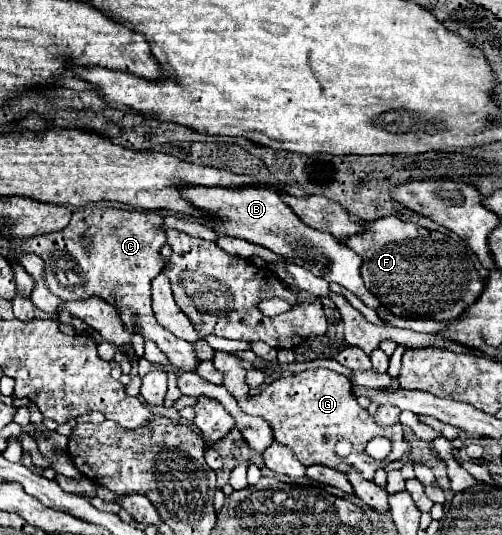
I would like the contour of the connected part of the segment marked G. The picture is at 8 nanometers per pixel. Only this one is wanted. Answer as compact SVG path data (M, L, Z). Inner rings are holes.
M215 352L213 366L223 374L223 386L237 400L239 408L245 414L263 418L273 430L273 440L277 444L289 446L293 450L295 458L303 466L321 464L321 466L335 468L343 474L357 470L363 474L365 480L373 480L373 474L379 468L385 468L389 462L411 460L411 446L403 438L403 426L393 424L393 426L383 428L383 426L375 424L375 420L369 416L369 412L357 404L357 398L351 392L349 378L345 378L337 372L317 368L317 370L305 370L301 374L291 376L291 386L285 386L285 390L275 390L275 408L271 408L271 394L267 396L267 394L251 394L249 392L249 386L245 382L245 370L241 368L239 358L235 358L233 354L227 354L227 352ZM375 436L385 436L393 444L389 458L383 462L373 460L365 452L367 442ZM343 440L351 444L351 452L347 456L339 456L335 452L335 446Z

